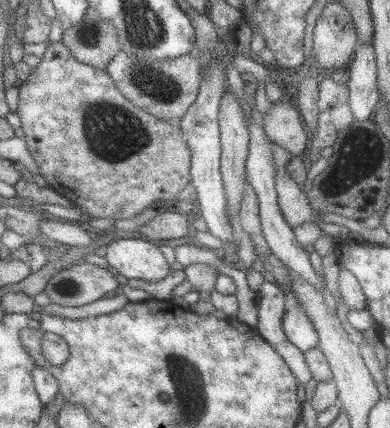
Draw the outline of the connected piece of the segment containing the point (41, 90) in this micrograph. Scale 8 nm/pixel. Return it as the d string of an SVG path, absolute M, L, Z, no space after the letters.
M61 41L53 42L47 48L46 52L40 57L41 62L37 68L32 69L30 76L23 82L18 84L19 88L19 104L16 113L21 118L23 132L25 132L24 141L27 143L27 150L31 154L31 158L35 160L37 168L39 168L40 176L45 178L49 188L63 194L63 197L70 199L75 205L84 210L90 217L103 217L105 219L129 219L137 217L143 213L147 206L156 201L177 200L179 191L183 191L185 186L190 183L190 168L192 154L185 143L182 132L178 127L169 125L166 120L159 120L157 117L151 116L143 109L136 107L131 101L127 100L114 84L111 76L104 70L96 68L92 65L84 64L77 61L66 45Z

